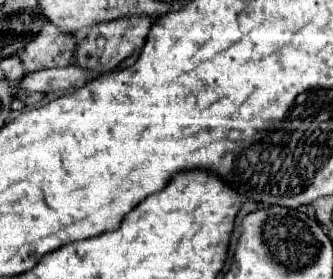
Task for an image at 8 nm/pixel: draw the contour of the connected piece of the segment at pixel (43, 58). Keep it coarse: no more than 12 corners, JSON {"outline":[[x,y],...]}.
{"outline":[[45,23],[21,51],[25,71],[73,63],[75,33]]}

